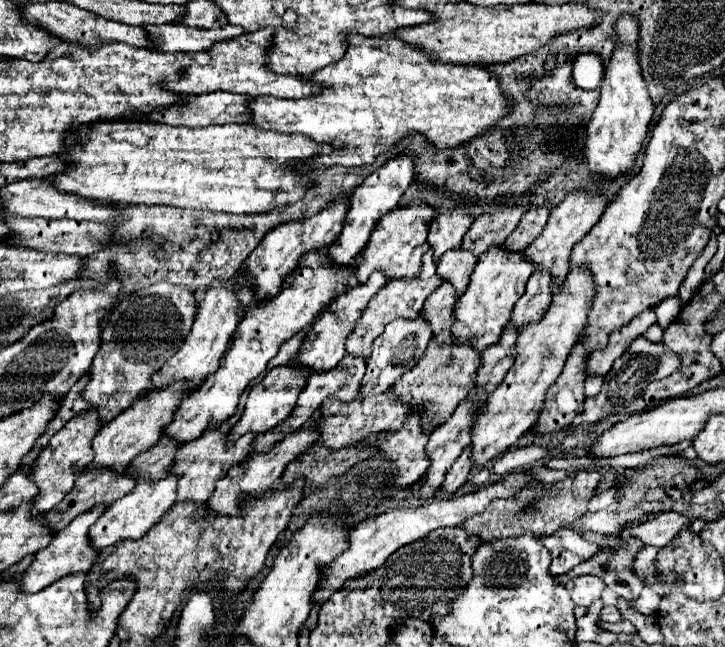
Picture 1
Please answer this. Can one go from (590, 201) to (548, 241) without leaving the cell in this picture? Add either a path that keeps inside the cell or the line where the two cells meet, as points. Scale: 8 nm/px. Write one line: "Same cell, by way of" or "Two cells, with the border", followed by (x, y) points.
Same cell, by way of (583, 217)

